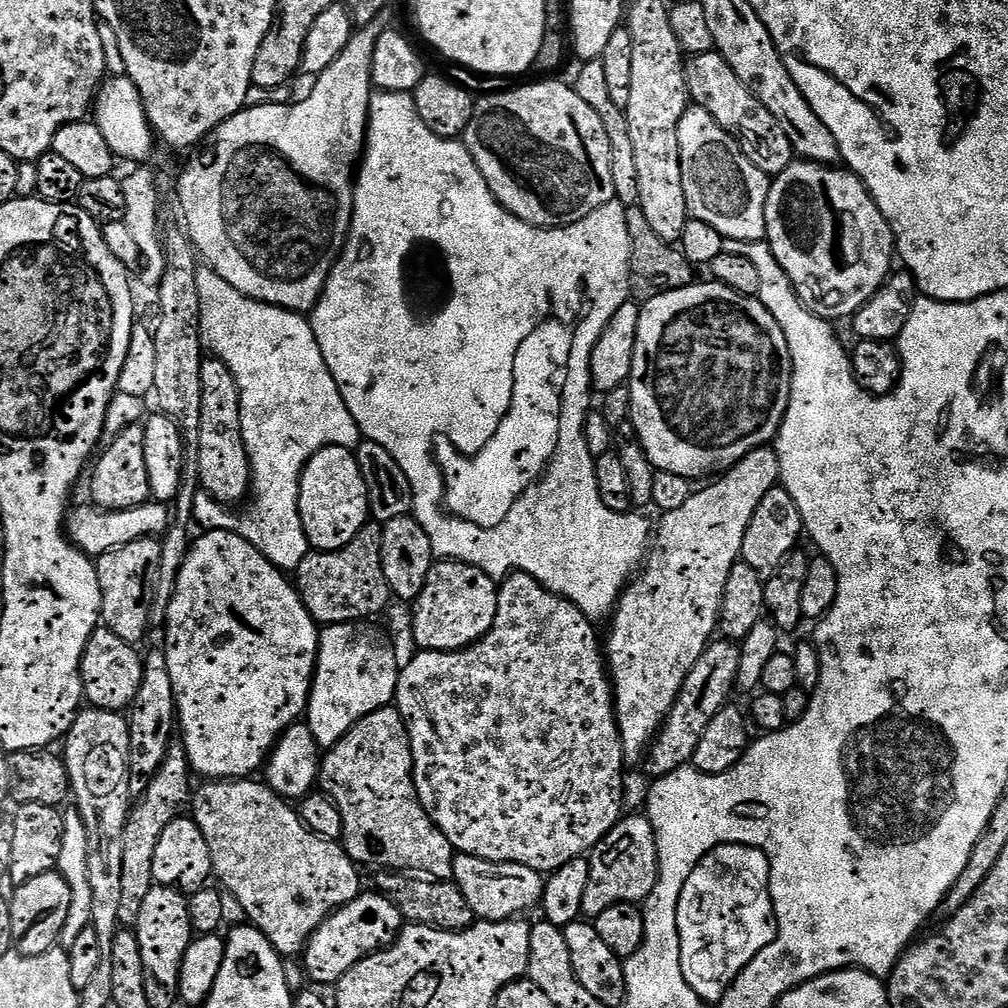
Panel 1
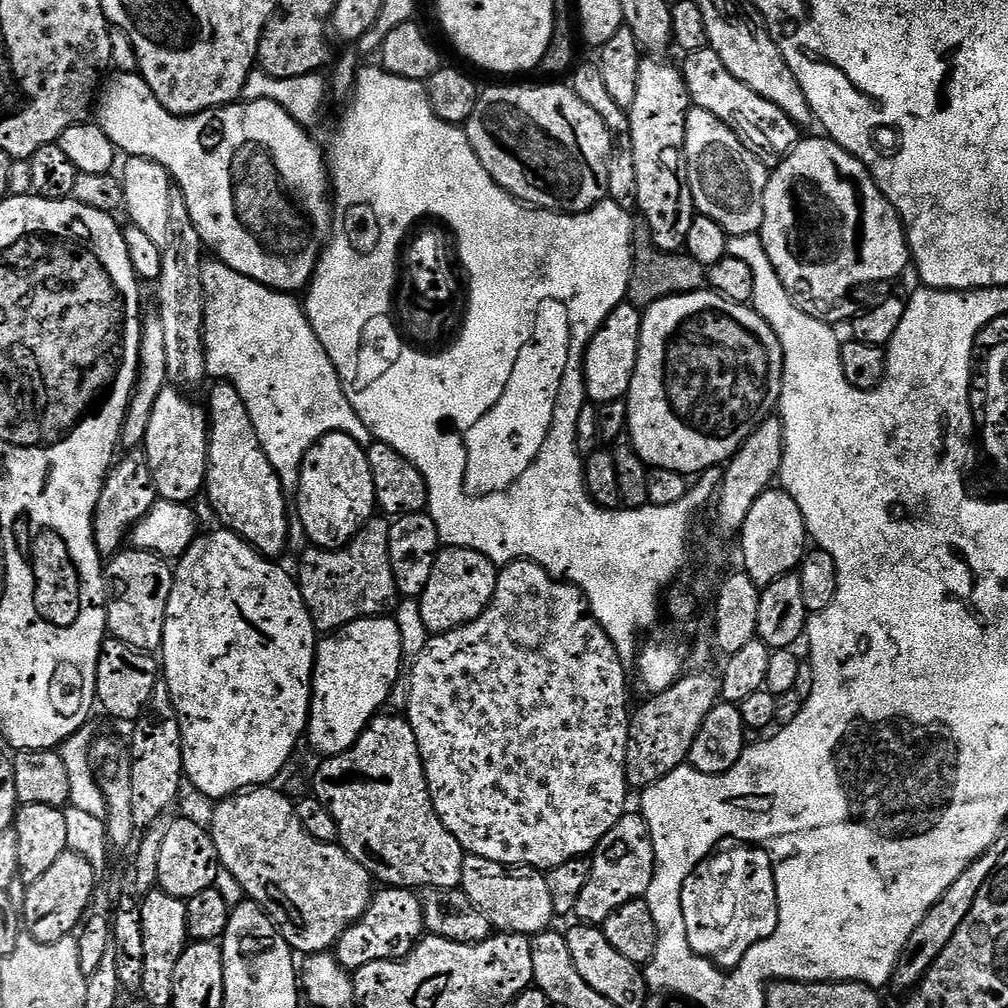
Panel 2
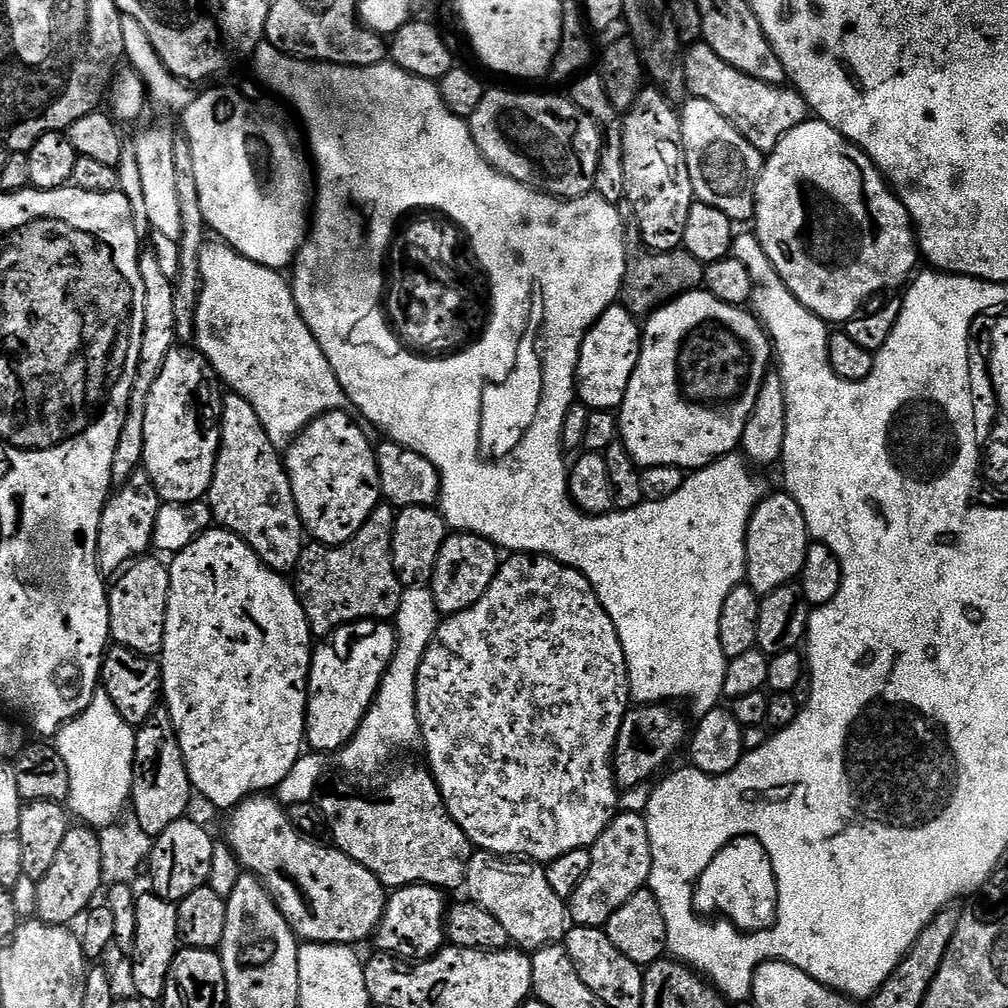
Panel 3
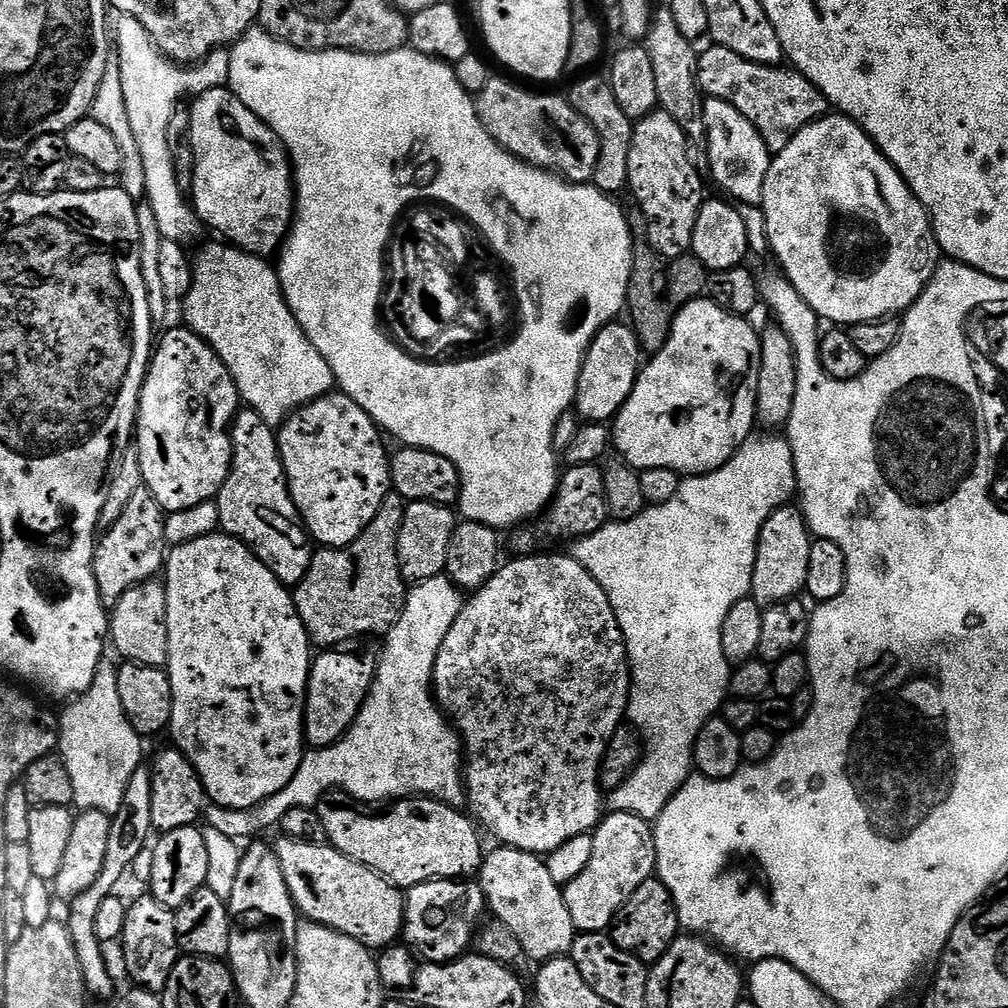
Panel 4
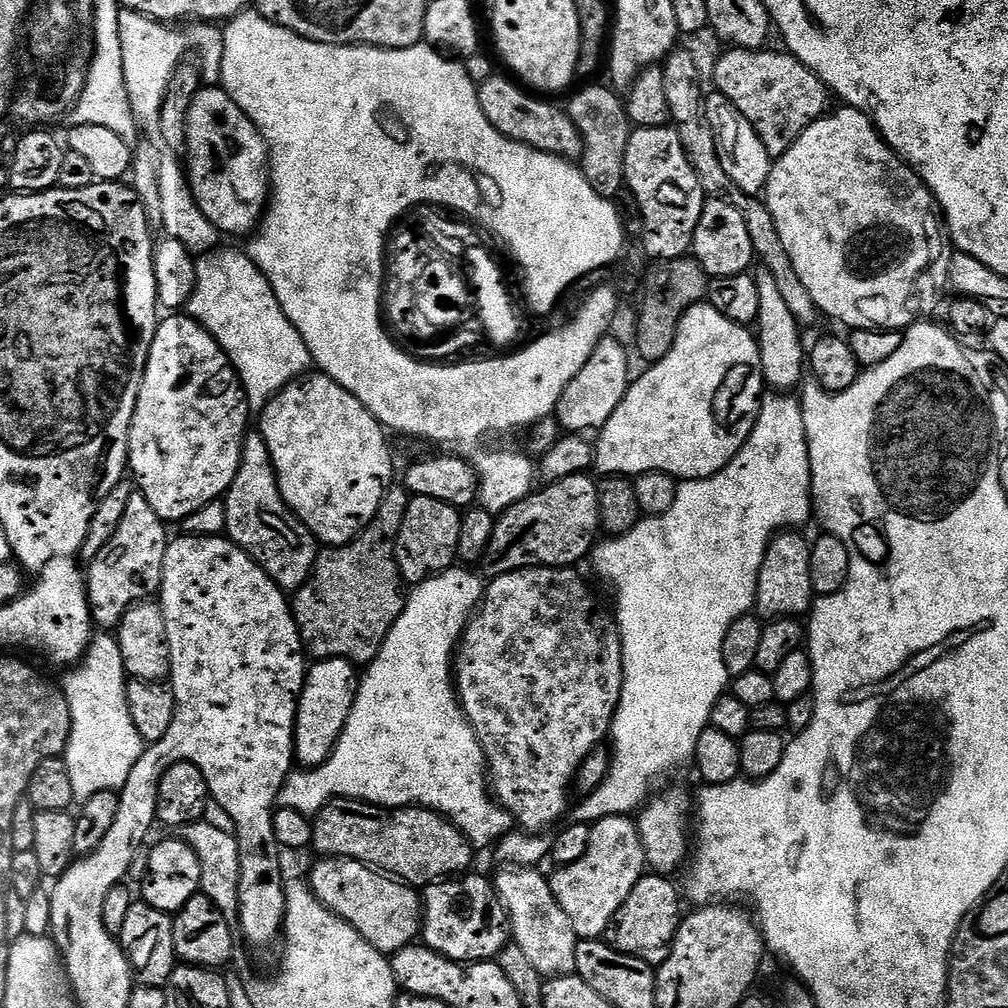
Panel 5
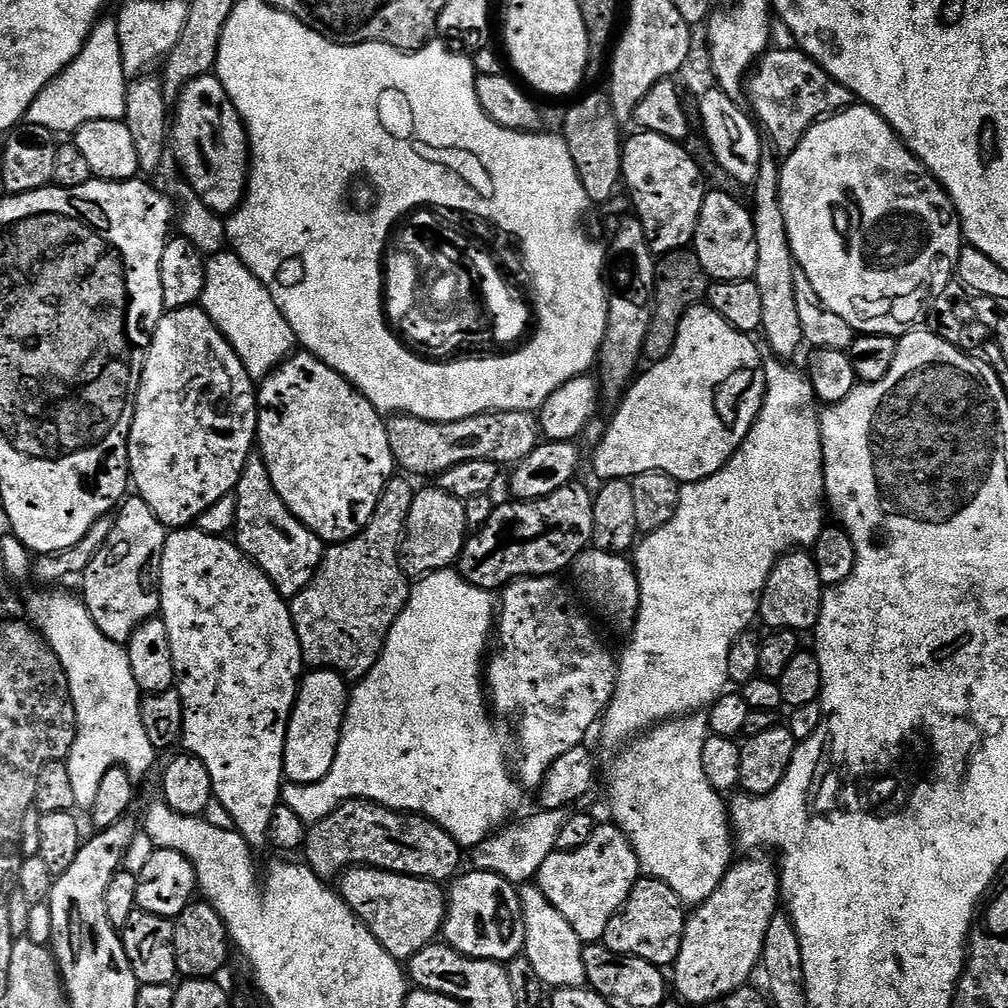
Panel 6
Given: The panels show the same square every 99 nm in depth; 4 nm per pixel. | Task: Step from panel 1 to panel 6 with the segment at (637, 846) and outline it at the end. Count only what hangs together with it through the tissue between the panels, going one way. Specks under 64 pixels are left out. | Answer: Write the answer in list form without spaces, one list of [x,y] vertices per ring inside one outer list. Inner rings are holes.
[[[607,823],[596,827],[586,846],[573,852],[552,852],[550,858],[542,862],[538,877],[542,894],[546,894],[550,906],[574,926],[574,934],[578,934],[581,942],[603,941],[610,918],[614,918],[642,876],[640,860],[628,835],[615,823]]]

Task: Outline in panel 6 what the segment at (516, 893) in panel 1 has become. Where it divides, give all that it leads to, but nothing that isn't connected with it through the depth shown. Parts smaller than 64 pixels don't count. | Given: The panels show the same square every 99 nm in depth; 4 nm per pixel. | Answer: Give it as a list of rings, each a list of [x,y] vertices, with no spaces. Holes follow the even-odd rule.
[[[529,882],[519,889],[520,905],[524,911],[526,938],[523,955],[528,957],[530,966],[538,973],[540,981],[549,989],[583,988],[588,983],[586,966],[582,966],[584,944],[574,934],[574,926],[550,906],[546,894],[535,883]]]

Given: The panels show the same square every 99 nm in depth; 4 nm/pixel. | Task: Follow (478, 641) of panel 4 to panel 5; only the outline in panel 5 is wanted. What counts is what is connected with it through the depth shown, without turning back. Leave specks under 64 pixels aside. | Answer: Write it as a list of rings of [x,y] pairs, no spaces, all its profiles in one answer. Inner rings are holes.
[[[523,568],[507,572],[501,576],[491,577],[490,583],[484,589],[484,599],[473,617],[464,628],[460,637],[458,655],[454,660],[454,683],[460,704],[464,708],[466,718],[472,724],[479,739],[486,771],[490,781],[490,791],[504,811],[509,812],[513,821],[525,832],[543,833],[551,824],[559,825],[560,819],[565,819],[569,811],[568,791],[574,788],[574,777],[580,771],[580,763],[598,746],[605,743],[606,737],[612,731],[612,719],[622,694],[624,667],[622,666],[622,642],[620,630],[611,611],[608,612],[596,601],[594,593],[588,589],[588,584],[571,568]]]

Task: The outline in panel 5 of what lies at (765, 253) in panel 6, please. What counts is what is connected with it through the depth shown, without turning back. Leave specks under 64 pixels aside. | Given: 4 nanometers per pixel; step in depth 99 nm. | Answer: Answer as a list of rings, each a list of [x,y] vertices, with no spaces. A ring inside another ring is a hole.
[[[760,270],[755,273],[758,286],[758,318],[754,335],[760,351],[760,365],[764,375],[764,383],[769,389],[780,394],[788,394],[801,387],[800,379],[806,376],[806,340],[800,337],[802,325],[790,314],[786,302],[774,282],[774,274]]]

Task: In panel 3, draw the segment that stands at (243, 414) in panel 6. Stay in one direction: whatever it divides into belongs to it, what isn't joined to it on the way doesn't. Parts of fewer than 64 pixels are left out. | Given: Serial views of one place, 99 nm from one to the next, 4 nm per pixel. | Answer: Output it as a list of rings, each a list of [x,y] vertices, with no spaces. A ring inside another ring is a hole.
[[[177,346],[170,350],[166,366],[162,366],[162,374],[158,374],[158,382],[154,382],[154,390],[150,390],[150,398],[146,402],[146,446],[142,468],[154,482],[165,504],[194,504],[207,497],[208,487],[214,478],[216,451],[220,448],[222,392],[207,360],[199,351],[189,348]]]

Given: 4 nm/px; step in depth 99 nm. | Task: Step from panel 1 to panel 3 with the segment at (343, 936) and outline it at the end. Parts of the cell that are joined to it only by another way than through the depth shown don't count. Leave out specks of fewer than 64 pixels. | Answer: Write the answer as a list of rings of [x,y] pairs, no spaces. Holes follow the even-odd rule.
[[[409,884],[407,888],[397,888],[388,896],[388,904],[384,907],[384,917],[375,930],[374,941],[381,953],[405,958],[431,958],[441,951],[446,944],[446,904],[444,908],[445,893],[430,884]]]

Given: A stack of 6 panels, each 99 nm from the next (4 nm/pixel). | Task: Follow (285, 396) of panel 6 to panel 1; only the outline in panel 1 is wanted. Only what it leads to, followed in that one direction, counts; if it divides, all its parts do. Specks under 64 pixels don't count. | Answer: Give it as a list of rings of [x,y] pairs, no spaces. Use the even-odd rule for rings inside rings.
[[[330,446],[318,450],[318,454],[310,458],[310,462],[304,467],[304,473],[300,475],[300,517],[309,545],[317,552],[333,552],[346,546],[356,537],[358,530],[362,530],[362,526],[369,523],[368,491],[353,449]]]

